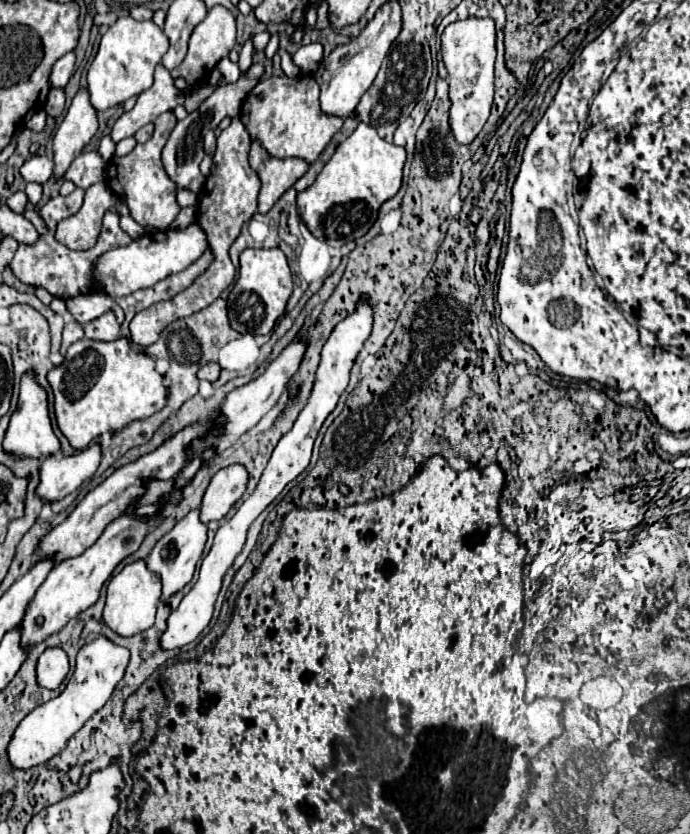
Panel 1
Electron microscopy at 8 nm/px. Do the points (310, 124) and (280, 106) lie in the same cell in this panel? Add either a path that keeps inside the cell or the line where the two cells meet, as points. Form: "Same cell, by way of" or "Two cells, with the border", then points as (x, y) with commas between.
Same cell, by way of (297, 109)

